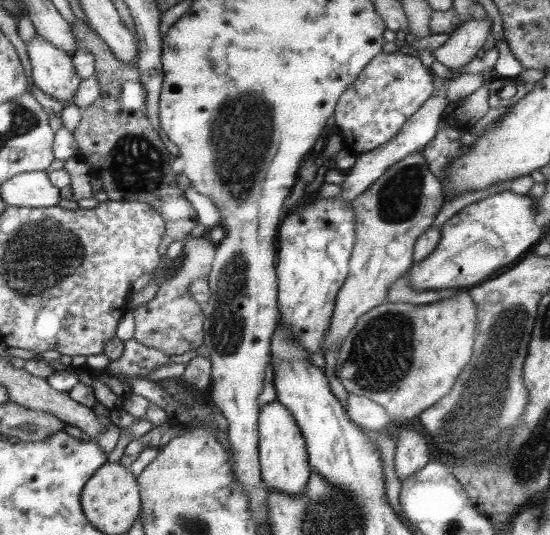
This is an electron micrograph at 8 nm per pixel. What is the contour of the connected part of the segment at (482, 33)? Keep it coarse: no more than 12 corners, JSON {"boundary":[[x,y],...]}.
{"boundary":[[491,20],[464,21],[440,48],[436,62],[449,71],[473,59]]}

